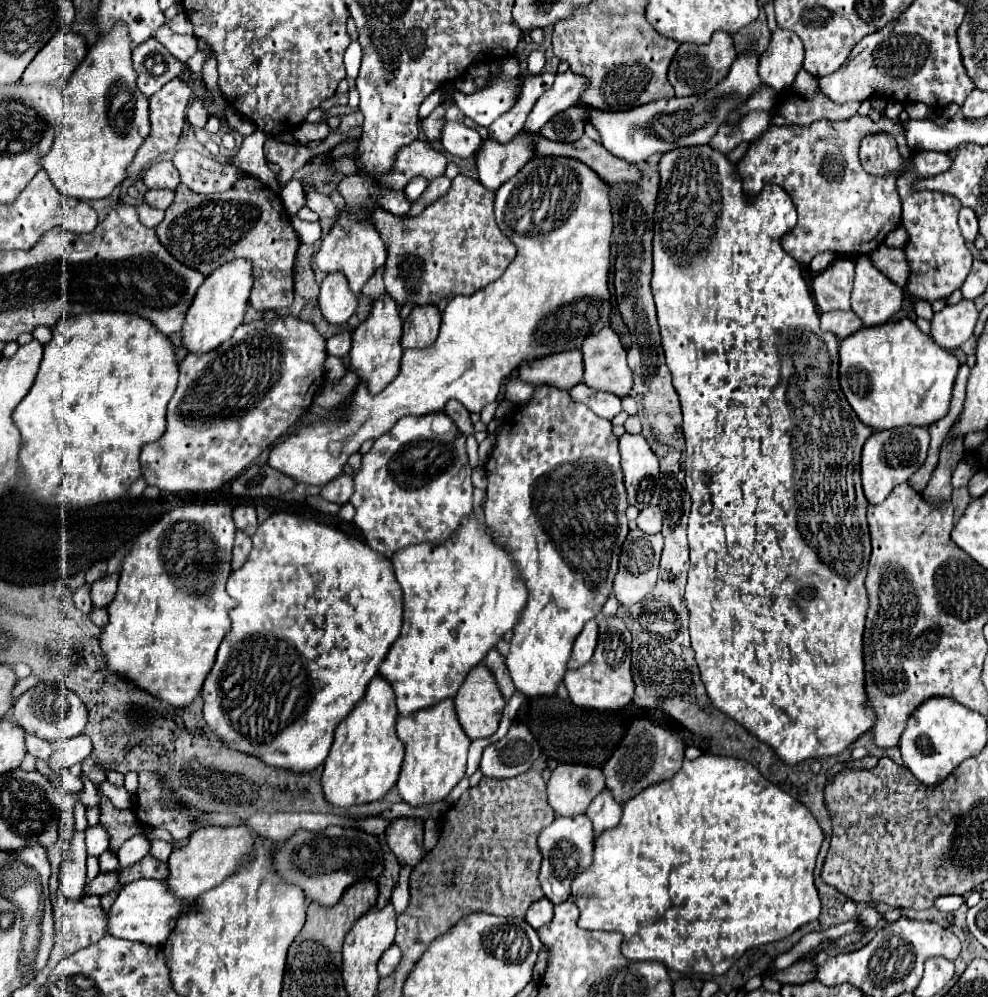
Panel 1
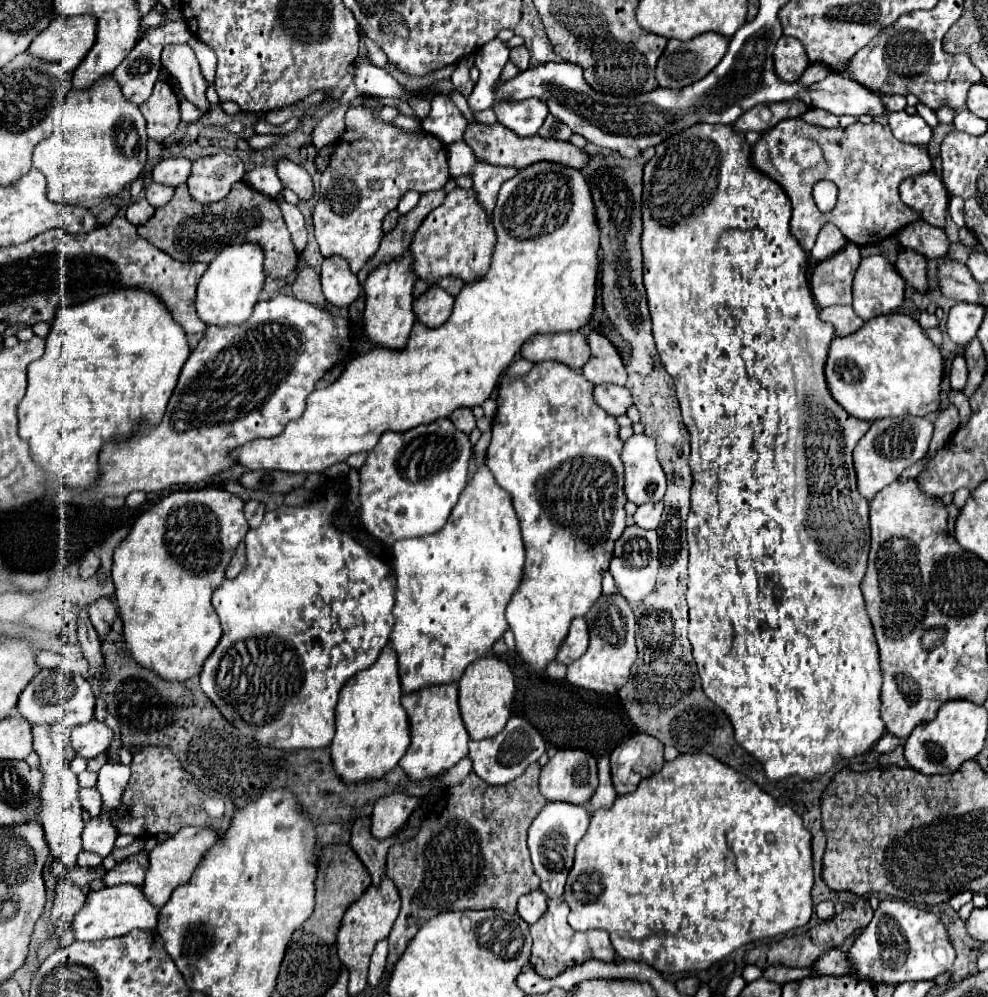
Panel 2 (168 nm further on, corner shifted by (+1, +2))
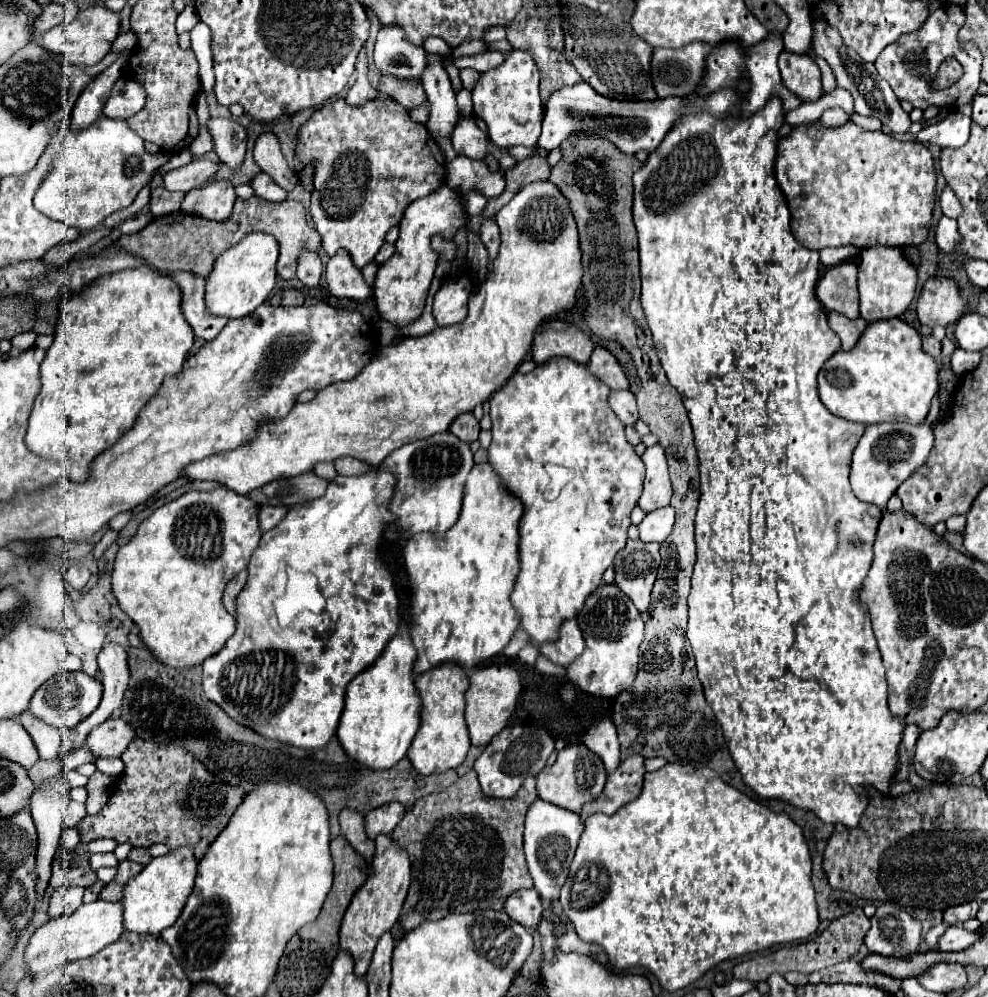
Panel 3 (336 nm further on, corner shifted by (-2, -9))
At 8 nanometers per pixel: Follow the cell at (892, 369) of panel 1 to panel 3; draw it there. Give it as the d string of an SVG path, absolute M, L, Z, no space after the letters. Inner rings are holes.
M902 319L870 323L850 351L834 353L818 373L818 395L826 409L864 425L886 421L918 425L926 419L936 391L938 363L924 353L918 331Z

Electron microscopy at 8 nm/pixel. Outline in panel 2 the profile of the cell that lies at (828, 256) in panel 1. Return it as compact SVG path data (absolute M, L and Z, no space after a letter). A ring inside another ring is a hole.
M825 224L817 236L817 242L811 250L811 256L815 260L827 260L835 252L839 252L845 244L847 244L847 238L839 232L839 228L835 228L833 224Z

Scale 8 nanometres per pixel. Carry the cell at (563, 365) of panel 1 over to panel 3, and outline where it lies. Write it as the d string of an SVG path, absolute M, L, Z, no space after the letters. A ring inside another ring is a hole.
M550 319L542 323L542 327L538 327L538 331L534 333L532 355L538 365L558 355L566 355L586 365L590 361L594 347L596 345L590 339L590 335L586 335L574 323L564 319Z

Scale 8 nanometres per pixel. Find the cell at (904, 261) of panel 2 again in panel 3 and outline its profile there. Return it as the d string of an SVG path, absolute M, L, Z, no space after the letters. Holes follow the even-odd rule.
M930 277L920 291L916 311L920 323L934 329L936 325L956 325L970 309L954 279Z

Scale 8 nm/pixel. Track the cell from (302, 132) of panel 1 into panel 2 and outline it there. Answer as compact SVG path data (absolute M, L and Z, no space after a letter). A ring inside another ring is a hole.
M367 106L349 108L345 114L345 124L347 130L335 146L335 154L331 156L329 168L321 176L319 200L313 210L313 222L315 222L315 238L323 258L329 258L333 254L343 256L349 262L351 272L357 274L359 268L363 268L363 264L379 250L383 238L381 222L385 214L397 208L397 202L407 190L417 190L423 194L429 190L443 188L449 180L449 168L447 168L447 152L445 152L447 148L435 136L427 132L415 132L415 134L399 132L389 122L375 120L375 110Z

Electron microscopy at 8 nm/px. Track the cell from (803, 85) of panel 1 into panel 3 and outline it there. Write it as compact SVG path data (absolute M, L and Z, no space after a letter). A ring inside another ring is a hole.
M838 107L824 111L824 115L820 117L820 123L822 123L824 127L838 127L838 125L844 125L846 121L850 121L850 115L844 113L844 111L838 109Z

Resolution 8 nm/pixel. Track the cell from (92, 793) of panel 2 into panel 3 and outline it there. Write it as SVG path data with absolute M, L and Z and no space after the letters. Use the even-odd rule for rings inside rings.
M136 739L122 753L124 773L112 785L112 795L104 809L96 815L86 815L76 825L82 843L96 839L116 839L134 847L150 847L164 843L168 849L190 847L196 859L202 859L210 843L228 825L232 813L244 799L242 787L230 787L214 779L190 751L170 745L156 745Z

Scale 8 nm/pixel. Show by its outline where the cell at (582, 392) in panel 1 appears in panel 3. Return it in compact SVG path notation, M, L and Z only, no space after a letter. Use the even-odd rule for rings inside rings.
M612 391L608 401L612 411L618 415L618 419L624 425L634 425L638 421L638 407L632 391Z

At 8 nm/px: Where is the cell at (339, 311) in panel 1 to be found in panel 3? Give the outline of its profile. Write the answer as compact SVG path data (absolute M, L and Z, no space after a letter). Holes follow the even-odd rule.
M344 249L330 257L326 265L326 283L334 297L348 297L348 299L364 301L372 293L360 269L354 267L350 253Z

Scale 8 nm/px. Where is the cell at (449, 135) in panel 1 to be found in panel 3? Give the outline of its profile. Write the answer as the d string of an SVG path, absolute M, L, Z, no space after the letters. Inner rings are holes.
M430 53L430 67L426 67L426 75L422 75L422 85L430 103L430 117L426 121L428 131L434 137L450 137L460 111L456 107L450 77L442 65L442 55Z

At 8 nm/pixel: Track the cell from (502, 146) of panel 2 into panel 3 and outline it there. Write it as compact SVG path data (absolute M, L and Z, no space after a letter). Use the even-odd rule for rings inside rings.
M460 115L450 135L450 141L458 155L466 155L470 159L484 159L486 155L492 153L494 157L500 159L502 171L512 169L516 165L516 161L506 153L506 149L498 149L494 143L490 143L488 135L482 129L478 129L478 125L474 123L474 117Z

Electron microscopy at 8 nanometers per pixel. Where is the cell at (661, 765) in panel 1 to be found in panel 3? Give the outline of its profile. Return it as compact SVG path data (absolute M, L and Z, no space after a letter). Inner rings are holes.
M632 755L624 759L614 773L608 775L604 791L598 799L586 803L580 811L580 819L584 821L592 813L616 813L624 803L630 803L642 791L644 781L644 757Z

